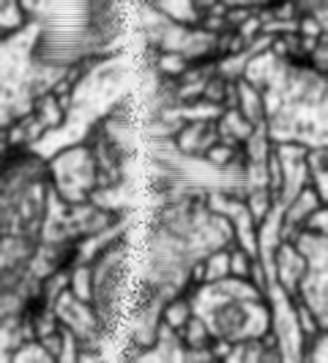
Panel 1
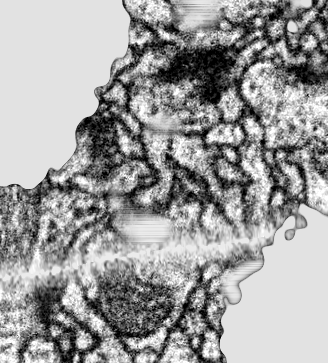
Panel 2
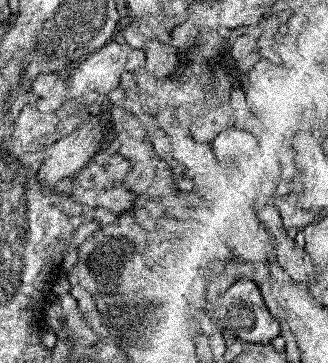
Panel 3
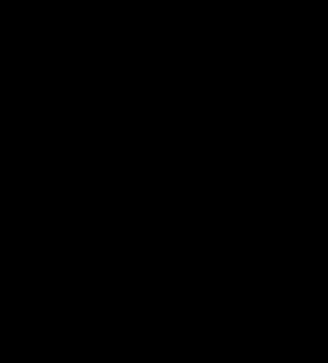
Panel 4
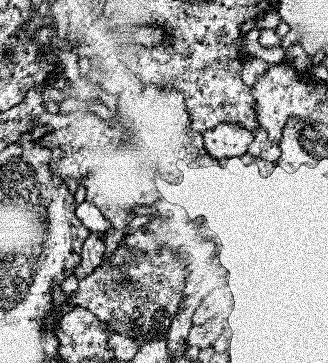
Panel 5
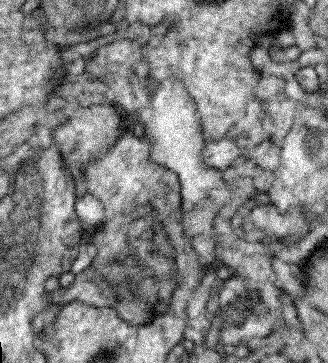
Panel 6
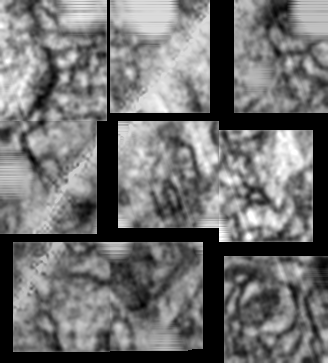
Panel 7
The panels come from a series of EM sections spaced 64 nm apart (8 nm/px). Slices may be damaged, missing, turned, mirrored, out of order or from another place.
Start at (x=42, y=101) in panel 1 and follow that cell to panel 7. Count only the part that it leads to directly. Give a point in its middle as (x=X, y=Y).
(x=23, y=205)

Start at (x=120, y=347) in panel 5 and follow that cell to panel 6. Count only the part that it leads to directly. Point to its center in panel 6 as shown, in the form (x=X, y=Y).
(x=127, y=336)

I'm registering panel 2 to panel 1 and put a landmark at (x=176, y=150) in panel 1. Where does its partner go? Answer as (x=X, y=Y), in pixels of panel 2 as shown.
(x=173, y=159)

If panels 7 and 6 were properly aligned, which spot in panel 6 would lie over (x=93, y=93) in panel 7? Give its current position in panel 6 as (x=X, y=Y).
(x=105, y=82)

